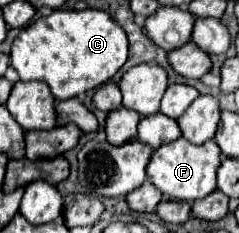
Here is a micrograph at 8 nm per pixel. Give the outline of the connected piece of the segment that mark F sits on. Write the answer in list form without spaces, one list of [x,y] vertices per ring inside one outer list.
[[[179,138],[171,144],[159,146],[153,152],[153,156],[147,164],[147,178],[163,192],[165,198],[193,202],[193,200],[209,196],[217,188],[215,172],[217,172],[219,164],[221,164],[221,150],[217,148],[215,140],[207,140],[205,144],[195,146],[189,140]]]

